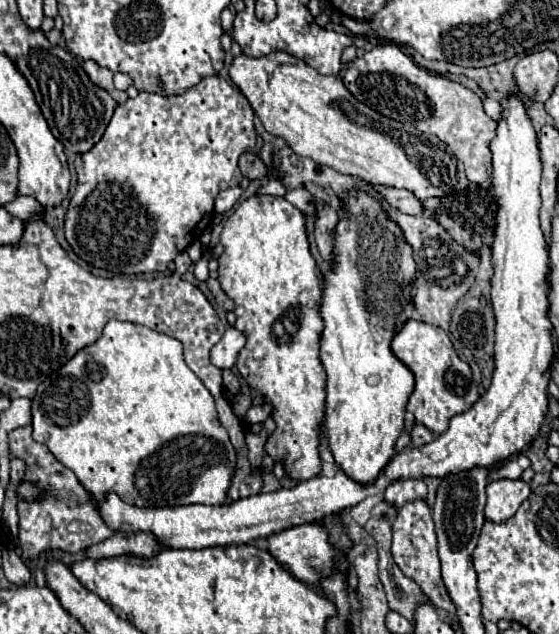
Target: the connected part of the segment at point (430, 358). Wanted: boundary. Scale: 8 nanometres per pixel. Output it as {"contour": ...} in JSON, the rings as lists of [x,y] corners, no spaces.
{"contour":[[[409,319],[391,339],[391,351],[395,357],[411,369],[415,375],[415,389],[409,397],[407,411],[413,413],[415,423],[425,425],[435,435],[445,433],[453,415],[465,413],[473,401],[477,401],[477,383],[471,377],[471,369],[461,361],[447,337],[447,333],[435,325]]]}

